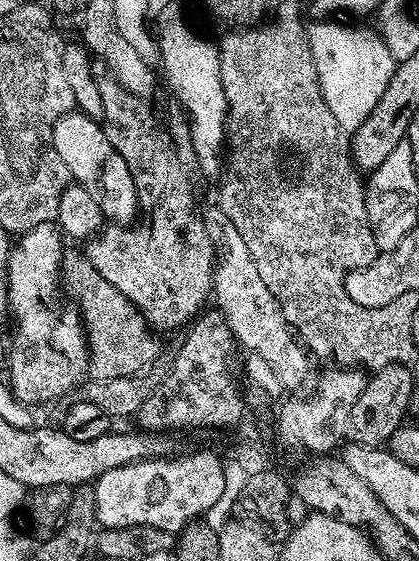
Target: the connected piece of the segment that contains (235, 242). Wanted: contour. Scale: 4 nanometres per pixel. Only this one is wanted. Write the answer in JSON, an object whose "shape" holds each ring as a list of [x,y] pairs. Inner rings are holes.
{"shape":[[[218,206],[203,209],[202,219],[216,251],[216,269],[212,275],[215,307],[227,318],[237,345],[241,349],[249,348],[247,351],[251,355],[263,358],[270,370],[274,370],[274,378],[281,389],[298,387],[308,376],[309,353],[288,327],[282,306],[278,306],[274,294],[270,294],[266,282],[262,282],[254,258],[250,258],[250,250],[246,250],[246,242],[242,242],[238,230],[234,230],[234,222],[230,222]]]}

